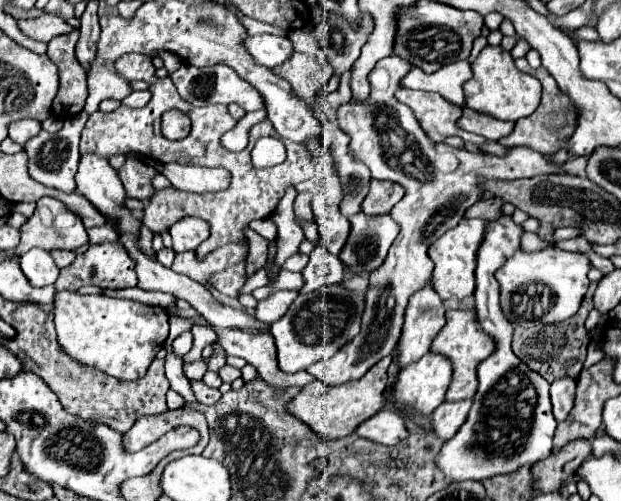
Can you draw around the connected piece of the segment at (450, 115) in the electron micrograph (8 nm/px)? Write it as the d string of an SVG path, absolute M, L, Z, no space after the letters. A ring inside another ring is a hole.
M398 90L396 98L414 110L426 136L434 142L442 142L448 136L466 138L466 142L472 142L476 146L482 146L484 142L488 142L482 136L468 134L462 128L458 128L456 120L460 118L462 108L454 106L452 102L446 102L446 98L442 98L440 94L418 92L418 90Z

